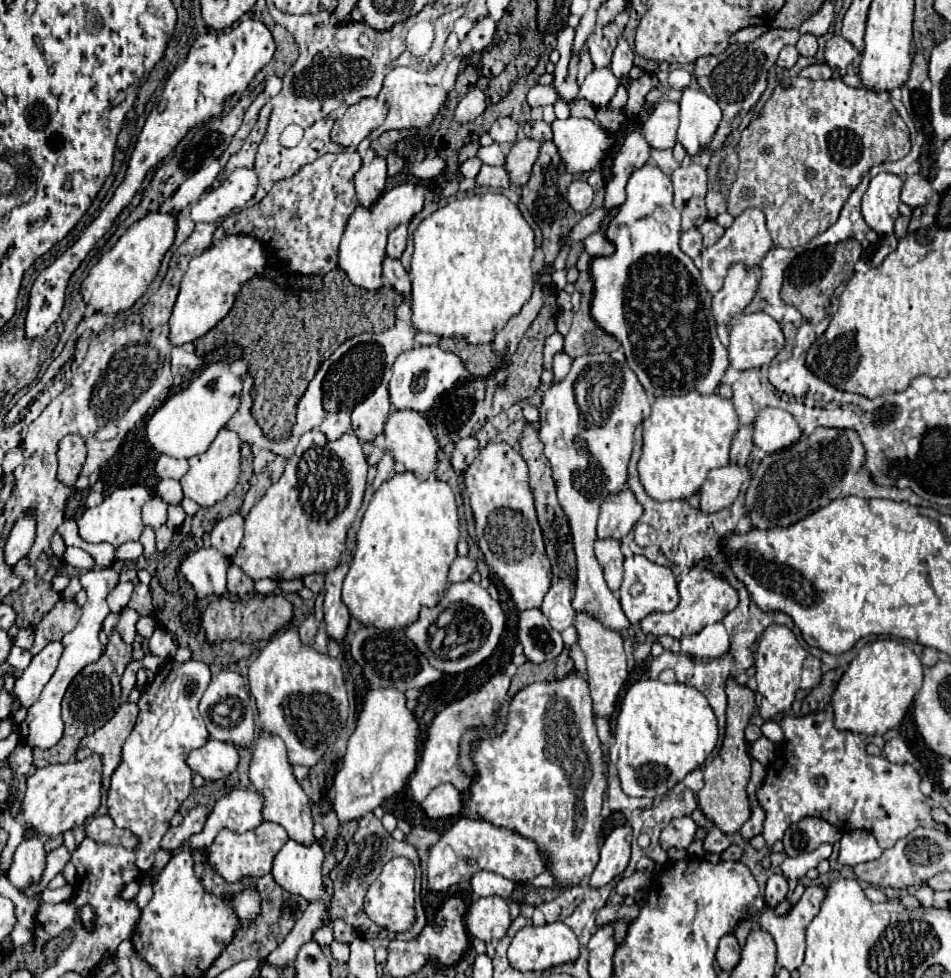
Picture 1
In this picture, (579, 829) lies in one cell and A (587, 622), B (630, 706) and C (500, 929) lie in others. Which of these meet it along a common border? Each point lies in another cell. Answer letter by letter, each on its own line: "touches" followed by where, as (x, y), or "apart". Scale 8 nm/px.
A: touches (591, 698)
B: touches (608, 763)
C: apart

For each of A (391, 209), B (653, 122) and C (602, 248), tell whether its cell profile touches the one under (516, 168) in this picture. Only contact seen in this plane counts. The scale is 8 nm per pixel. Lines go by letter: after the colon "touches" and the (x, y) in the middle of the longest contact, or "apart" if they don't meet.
A: apart
B: apart
C: apart

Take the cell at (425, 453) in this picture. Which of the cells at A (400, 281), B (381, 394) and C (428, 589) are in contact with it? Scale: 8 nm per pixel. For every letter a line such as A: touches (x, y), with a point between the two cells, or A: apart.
A: apart
B: touches (385, 419)
C: touches (417, 476)

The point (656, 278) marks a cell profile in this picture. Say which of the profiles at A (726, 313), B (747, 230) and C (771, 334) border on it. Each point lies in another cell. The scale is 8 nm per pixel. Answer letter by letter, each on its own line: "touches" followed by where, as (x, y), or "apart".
A: touches (712, 311)
B: touches (702, 280)
C: touches (727, 356)

